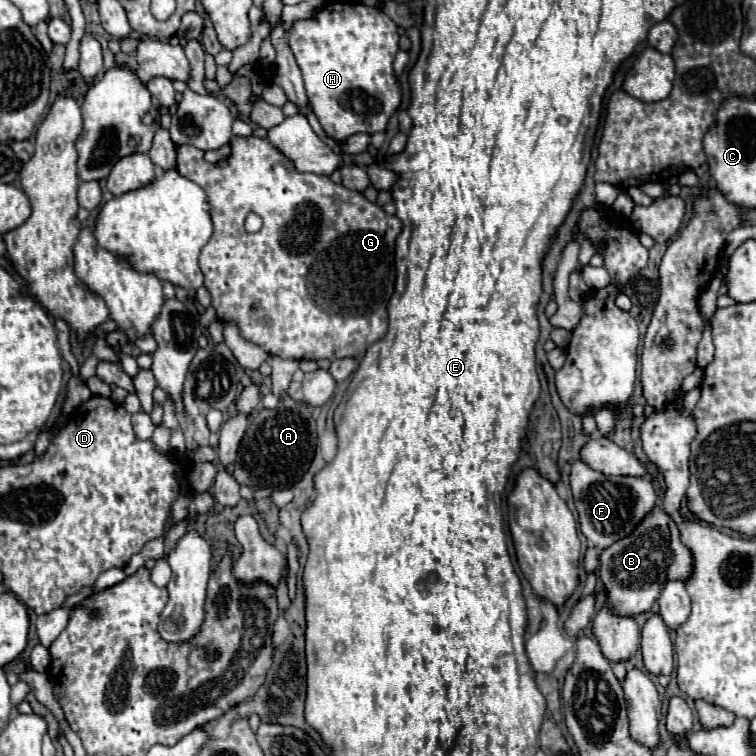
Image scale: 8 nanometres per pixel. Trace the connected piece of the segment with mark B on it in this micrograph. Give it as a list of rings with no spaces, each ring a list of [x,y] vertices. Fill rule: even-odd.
[[[656,506],[656,514],[652,518],[644,518],[640,526],[620,542],[614,542],[608,550],[600,552],[600,578],[604,582],[608,604],[620,616],[632,616],[638,612],[646,612],[654,606],[668,578],[688,580],[688,566],[692,566],[692,558],[688,558],[688,550],[680,542],[680,536],[670,526],[676,526],[668,514],[664,514],[662,506]]]

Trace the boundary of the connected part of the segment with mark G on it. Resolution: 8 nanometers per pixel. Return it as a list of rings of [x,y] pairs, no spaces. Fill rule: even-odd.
[[[232,136],[230,140],[230,156],[224,166],[210,164],[204,160],[204,150],[194,148],[194,146],[180,146],[178,148],[178,172],[202,186],[210,198],[212,206],[212,222],[214,222],[214,234],[208,240],[208,244],[200,252],[200,270],[204,274],[204,286],[212,294],[212,306],[218,312],[220,320],[234,320],[240,326],[240,334],[252,342],[258,344],[264,352],[280,356],[280,358],[294,358],[294,360],[318,360],[318,358],[328,358],[328,360],[338,360],[346,356],[356,356],[362,358],[366,348],[380,340],[386,334],[388,328],[388,314],[386,314],[386,304],[394,292],[394,280],[396,280],[396,270],[394,270],[394,242],[396,236],[402,230],[402,222],[388,214],[382,206],[366,200],[362,192],[358,190],[348,190],[340,184],[334,184],[328,176],[318,176],[318,174],[302,174],[296,172],[292,160],[282,154],[276,146],[272,146],[266,138],[256,138],[256,136]],[[254,212],[262,218],[264,230],[258,230],[256,234],[248,234],[244,230],[244,220],[246,216]]]

